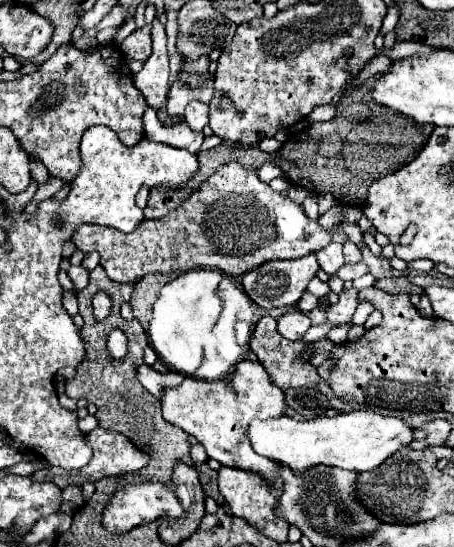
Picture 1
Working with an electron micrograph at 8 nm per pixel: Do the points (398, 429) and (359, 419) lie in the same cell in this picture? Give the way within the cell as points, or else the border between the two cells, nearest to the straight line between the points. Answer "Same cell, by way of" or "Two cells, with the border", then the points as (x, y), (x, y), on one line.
Same cell, by way of (379, 425)

